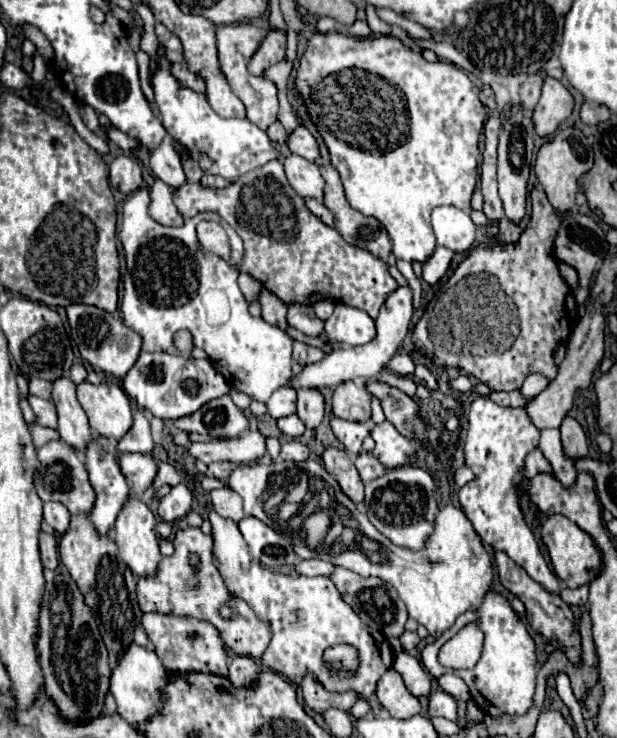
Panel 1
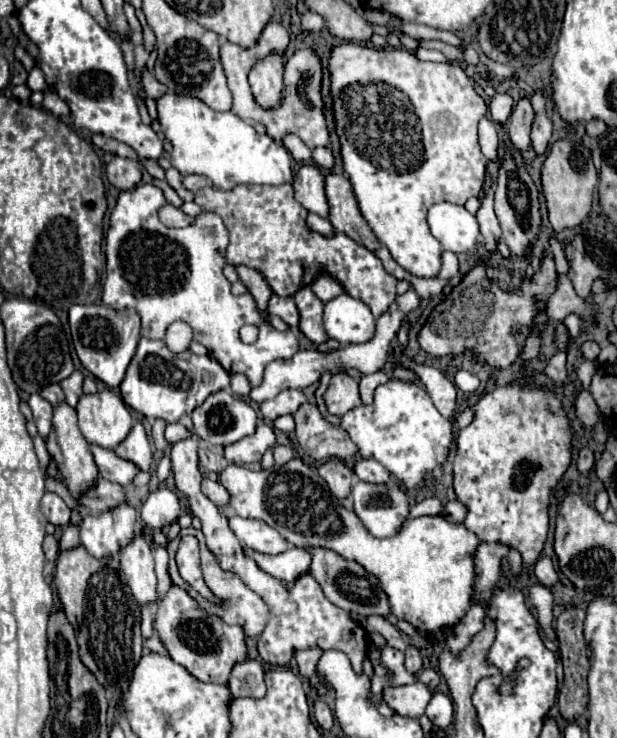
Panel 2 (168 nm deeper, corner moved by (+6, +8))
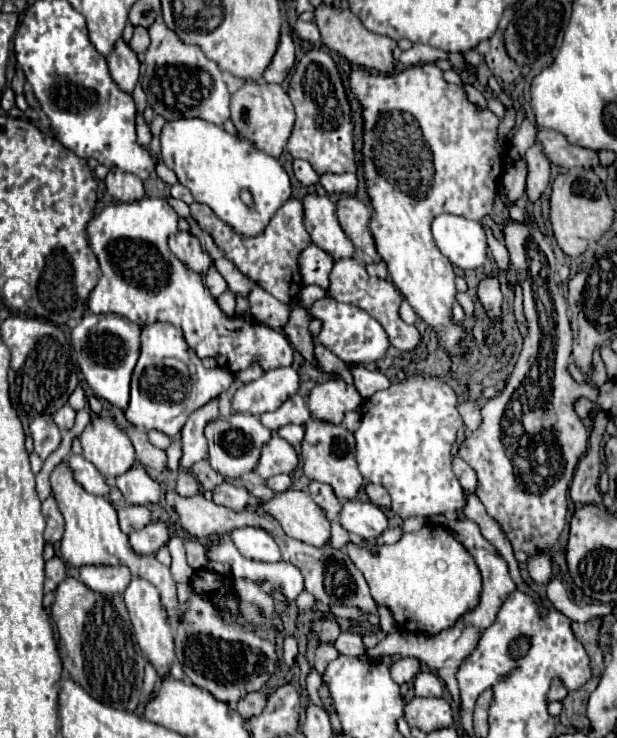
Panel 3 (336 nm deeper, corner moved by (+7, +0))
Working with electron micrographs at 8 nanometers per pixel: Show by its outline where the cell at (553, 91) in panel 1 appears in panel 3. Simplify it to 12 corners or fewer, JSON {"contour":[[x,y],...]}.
{"contour":[[539,142],[527,150],[527,198],[535,202],[549,182],[549,160]]}

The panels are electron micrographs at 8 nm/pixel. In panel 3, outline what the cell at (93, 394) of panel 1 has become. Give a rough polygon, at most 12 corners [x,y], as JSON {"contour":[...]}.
{"contour":[[93,414],[81,446],[107,478],[135,464],[117,422]]}

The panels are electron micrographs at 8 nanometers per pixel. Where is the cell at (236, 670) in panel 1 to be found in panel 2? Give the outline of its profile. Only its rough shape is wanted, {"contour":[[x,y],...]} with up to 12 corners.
{"contour":[[246,660],[232,668],[234,698],[264,698],[264,670]]}

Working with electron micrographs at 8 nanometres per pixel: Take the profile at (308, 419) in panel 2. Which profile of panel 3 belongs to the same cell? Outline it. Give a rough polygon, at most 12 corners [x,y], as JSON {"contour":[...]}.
{"contour":[[317,418],[305,424],[303,472],[351,500],[365,480],[355,438]]}

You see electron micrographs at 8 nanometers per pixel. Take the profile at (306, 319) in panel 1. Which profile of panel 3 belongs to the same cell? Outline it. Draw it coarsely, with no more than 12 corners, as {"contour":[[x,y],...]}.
{"contour":[[255,286],[251,314],[273,330],[289,322],[289,304]]}

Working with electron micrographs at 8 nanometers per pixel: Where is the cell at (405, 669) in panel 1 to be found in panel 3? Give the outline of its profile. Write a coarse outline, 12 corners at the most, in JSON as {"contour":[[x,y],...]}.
{"contour":[[401,658],[391,666],[398,685],[410,682],[419,672],[416,658]]}

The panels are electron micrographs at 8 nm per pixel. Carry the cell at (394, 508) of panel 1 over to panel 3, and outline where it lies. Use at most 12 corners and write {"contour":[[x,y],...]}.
{"contour":[[359,498],[343,502],[339,522],[363,540],[389,528],[381,506]]}

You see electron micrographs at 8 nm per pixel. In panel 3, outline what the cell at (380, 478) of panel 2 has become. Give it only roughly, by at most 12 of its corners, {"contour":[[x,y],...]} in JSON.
{"contour":[[367,482],[365,494],[373,504],[389,510],[389,492],[383,484]]}

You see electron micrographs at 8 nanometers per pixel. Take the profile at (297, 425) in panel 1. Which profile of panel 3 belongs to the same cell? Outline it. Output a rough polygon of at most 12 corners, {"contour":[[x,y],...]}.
{"contour":[[287,424],[279,436],[289,444],[299,444],[303,438],[303,426]]}

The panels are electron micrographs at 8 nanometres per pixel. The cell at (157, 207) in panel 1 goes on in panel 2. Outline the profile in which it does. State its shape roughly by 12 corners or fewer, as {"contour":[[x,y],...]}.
{"contour":[[166,204],[160,222],[168,228],[186,228],[194,218]]}

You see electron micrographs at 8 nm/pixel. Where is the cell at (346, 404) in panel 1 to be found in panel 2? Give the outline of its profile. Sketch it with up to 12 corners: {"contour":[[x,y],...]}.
{"contour":[[334,374],[324,392],[330,414],[344,416],[362,404],[358,382]]}

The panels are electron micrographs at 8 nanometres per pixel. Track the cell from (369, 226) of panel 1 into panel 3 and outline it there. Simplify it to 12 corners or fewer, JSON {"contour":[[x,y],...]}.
{"contour":[[355,196],[337,202],[337,218],[361,264],[379,262],[367,228],[371,210]]}

